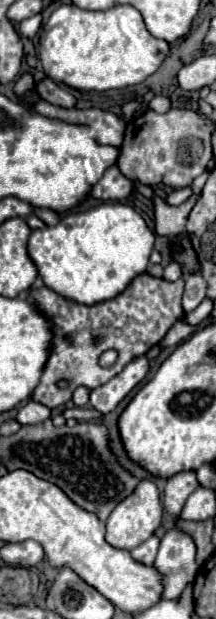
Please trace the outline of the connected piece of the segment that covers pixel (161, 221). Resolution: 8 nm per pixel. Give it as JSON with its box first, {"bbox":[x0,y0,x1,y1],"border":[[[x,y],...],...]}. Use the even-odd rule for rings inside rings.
{"bbox":[155,195,199,235],"border":[[[191,195],[187,199],[187,203],[173,207],[169,203],[165,203],[163,199],[155,197],[155,231],[159,235],[179,235],[185,231],[185,223],[187,217],[191,213],[191,209],[195,207],[199,195]]]}

